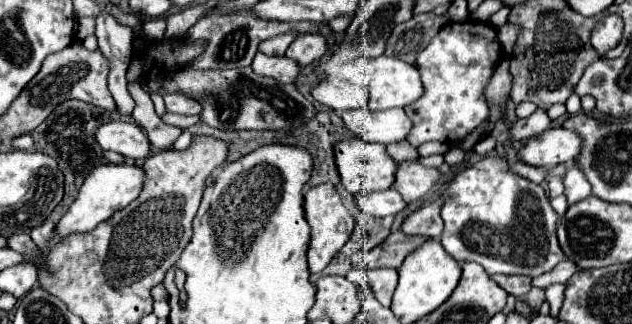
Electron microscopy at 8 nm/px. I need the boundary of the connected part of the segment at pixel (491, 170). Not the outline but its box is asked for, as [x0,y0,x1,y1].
[441,157,565,275]

